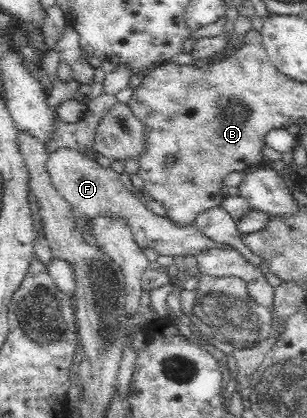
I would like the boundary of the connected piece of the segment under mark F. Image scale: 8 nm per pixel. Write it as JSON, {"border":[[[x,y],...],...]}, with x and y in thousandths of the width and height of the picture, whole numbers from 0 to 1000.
{"border":[[[192,354],[176,359],[156,373],[156,409],[173,431],[173,443],[182,447],[186,462],[235,495],[238,505],[261,512],[261,517],[283,517],[293,529],[309,526],[322,514],[329,517],[378,517],[381,524],[404,524],[417,533],[420,553],[427,555],[433,574],[446,591],[459,598],[482,596],[511,603],[521,612],[560,615],[642,615],[648,608],[674,598],[769,598],[730,579],[700,579],[668,567],[635,541],[580,541],[550,522],[518,517],[498,510],[479,493],[463,486],[440,464],[423,459],[388,431],[391,416],[368,409],[358,400],[332,400],[309,383],[290,383],[270,366],[231,354]]]}

